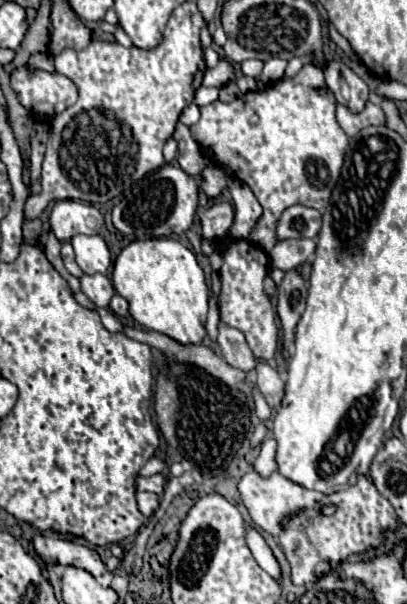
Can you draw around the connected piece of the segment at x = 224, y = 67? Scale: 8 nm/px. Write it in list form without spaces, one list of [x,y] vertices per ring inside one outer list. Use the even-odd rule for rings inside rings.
[[[220,58],[220,62],[214,66],[214,68],[208,68],[206,70],[206,78],[202,80],[204,86],[216,86],[216,88],[222,88],[226,82],[230,82],[234,78],[234,66],[230,60],[226,58]]]

